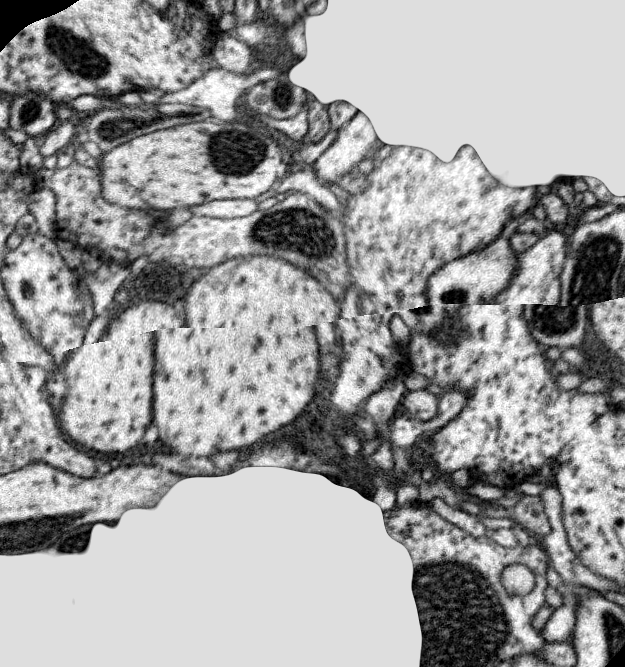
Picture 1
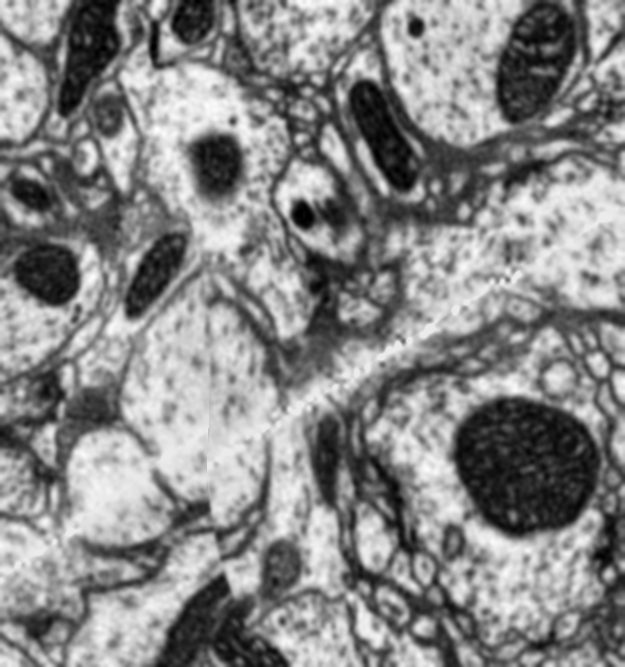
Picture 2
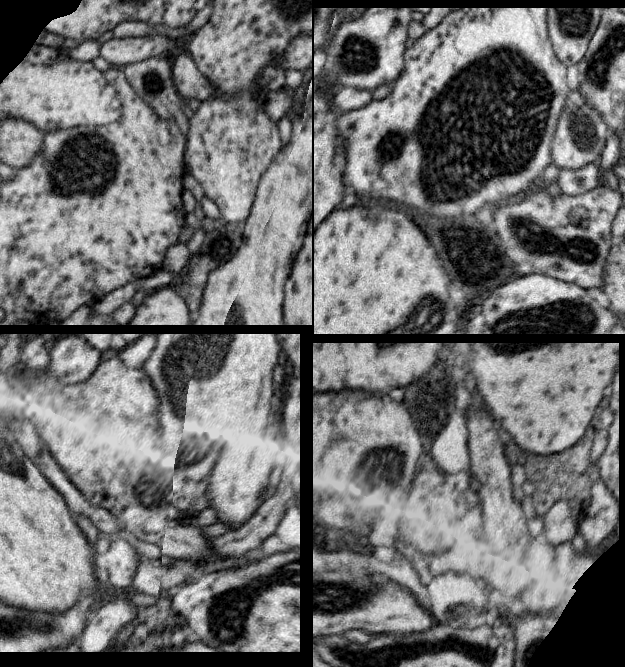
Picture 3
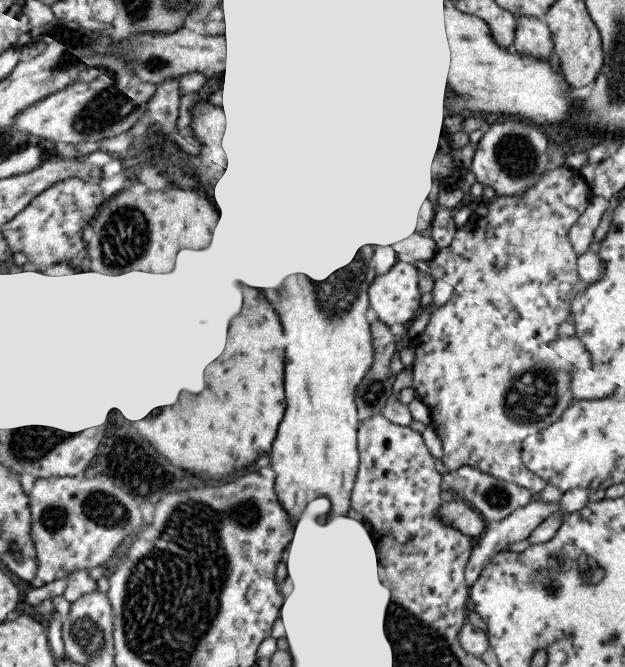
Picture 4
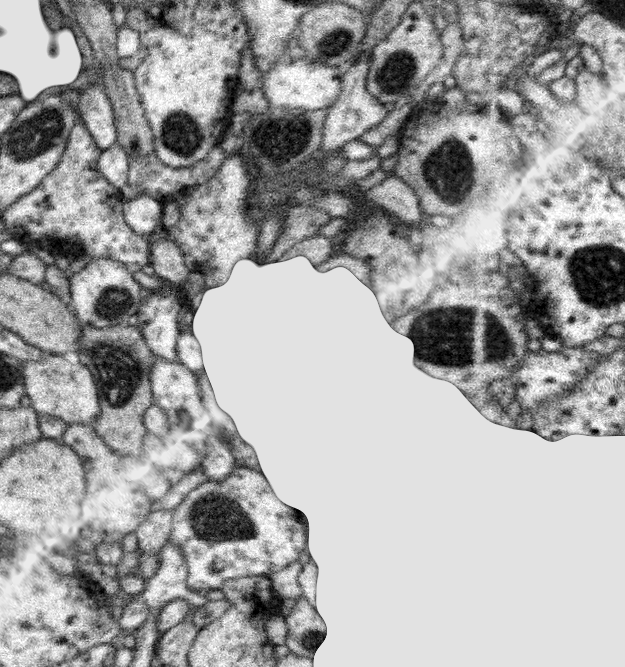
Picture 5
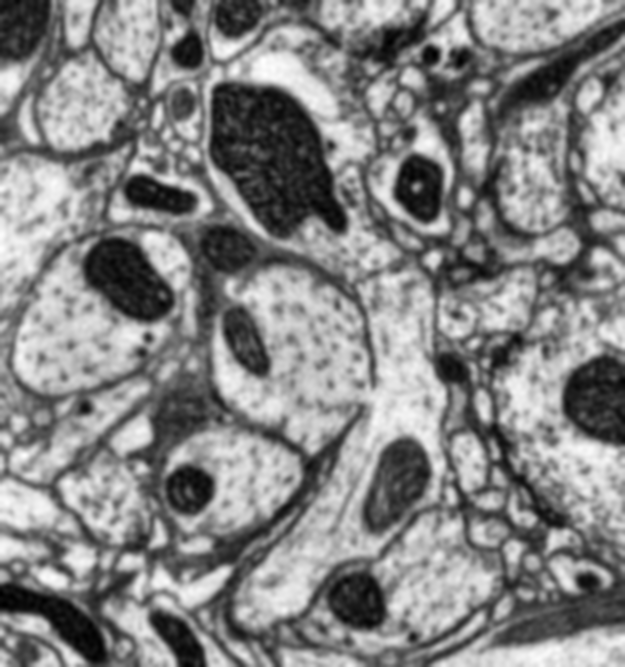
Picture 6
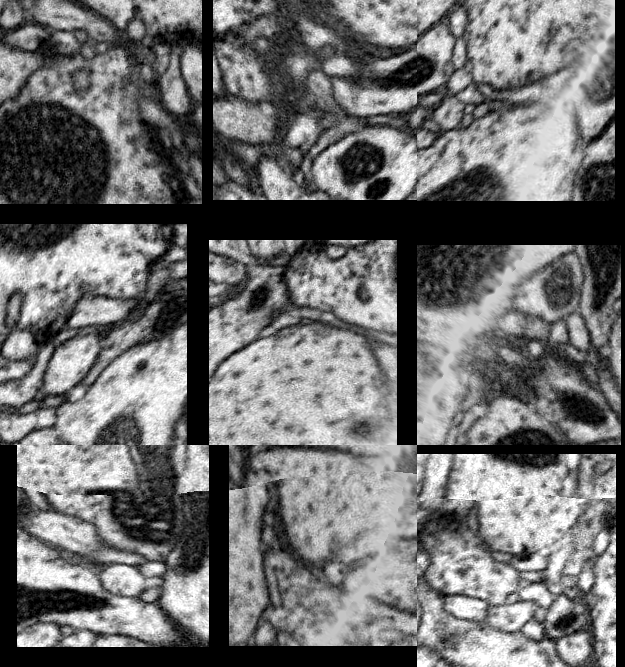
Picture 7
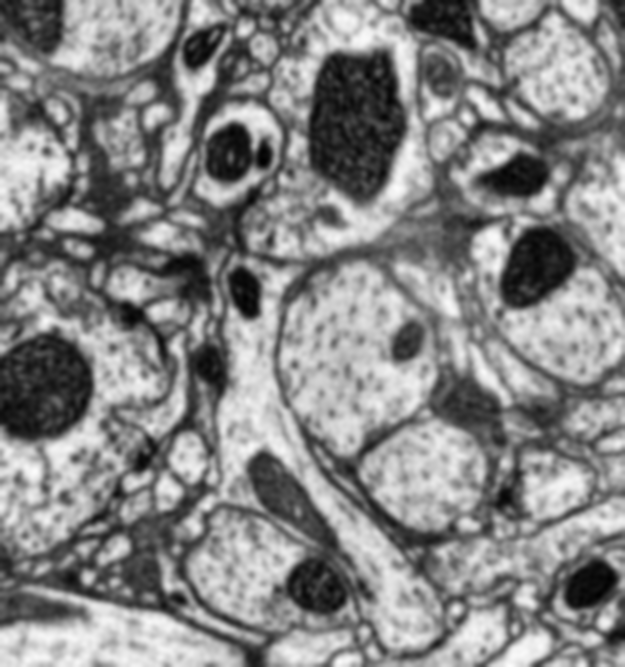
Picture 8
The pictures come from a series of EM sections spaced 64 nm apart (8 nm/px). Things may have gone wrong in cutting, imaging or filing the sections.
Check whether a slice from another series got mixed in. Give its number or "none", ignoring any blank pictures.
5

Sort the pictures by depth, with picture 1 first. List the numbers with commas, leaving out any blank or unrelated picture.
1, 2, 7, 8, 6, 3, 4

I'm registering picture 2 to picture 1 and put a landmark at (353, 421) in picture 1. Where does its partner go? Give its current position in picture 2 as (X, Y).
(309, 370)

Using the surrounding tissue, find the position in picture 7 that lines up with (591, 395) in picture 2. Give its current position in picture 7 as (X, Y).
(53, 67)

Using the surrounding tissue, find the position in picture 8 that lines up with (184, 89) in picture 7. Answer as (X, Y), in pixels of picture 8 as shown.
(82, 243)

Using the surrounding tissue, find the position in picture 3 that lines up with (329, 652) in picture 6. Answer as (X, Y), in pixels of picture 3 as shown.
(143, 548)

